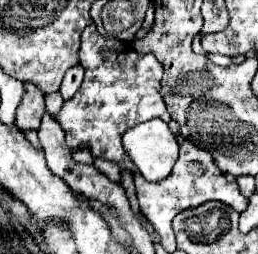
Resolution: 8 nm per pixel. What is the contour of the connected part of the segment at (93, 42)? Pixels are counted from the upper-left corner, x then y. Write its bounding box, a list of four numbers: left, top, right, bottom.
[55,24,167,168]

